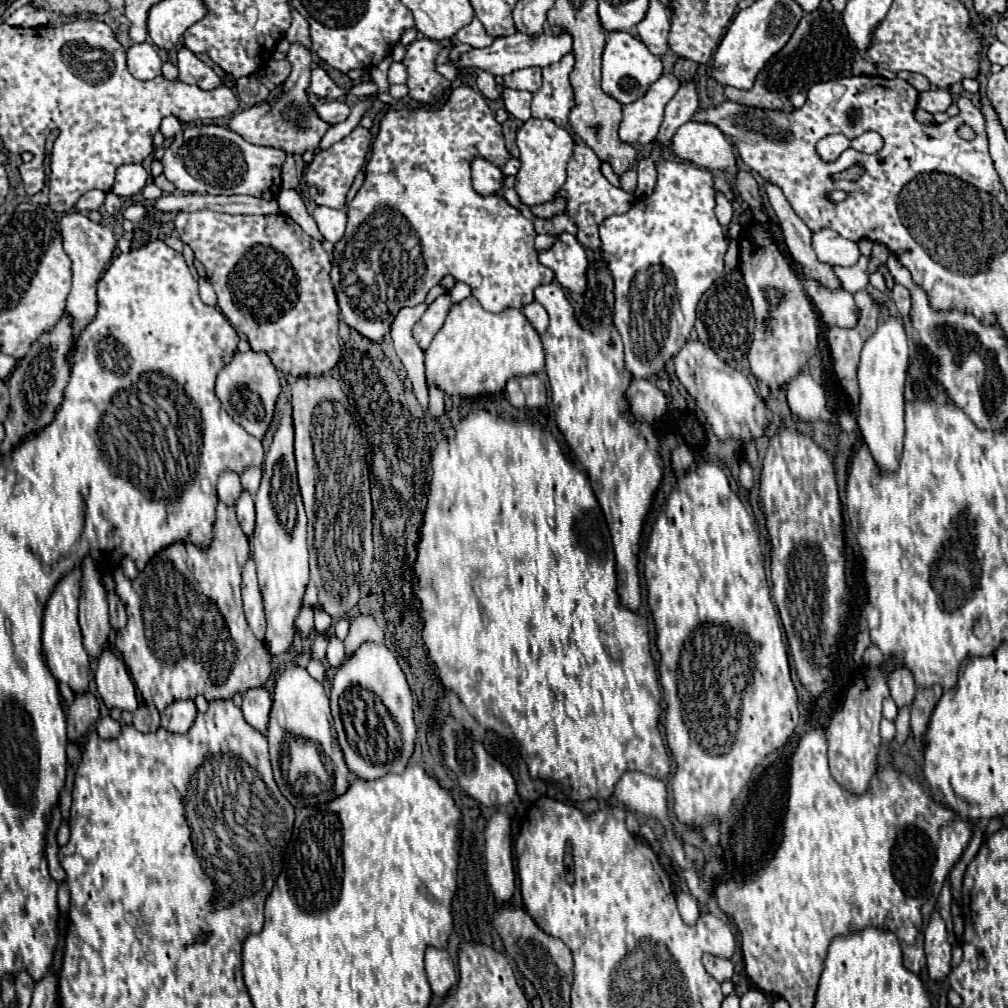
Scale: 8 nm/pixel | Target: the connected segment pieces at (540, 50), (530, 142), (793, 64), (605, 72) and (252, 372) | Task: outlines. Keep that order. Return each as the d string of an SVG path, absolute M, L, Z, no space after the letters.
M562 29L558 35L554 35L552 31L542 31L536 35L526 35L526 33L514 33L508 37L498 37L490 47L484 49L472 49L470 53L464 53L460 57L460 61L456 63L456 67L478 67L484 69L492 75L508 75L512 71L524 69L524 67L546 67L552 63L558 63L566 53L572 51L572 35Z
M528 119L516 135L516 145L520 149L520 169L516 175L516 193L520 201L528 207L546 203L566 181L566 163L574 149L572 135L548 119Z
M818 9L816 13L806 13L802 17L802 21L798 23L796 31L792 33L790 41L784 45L784 49L774 55L770 59L770 63L766 63L766 67L758 73L756 81L754 81L754 87L748 89L748 91L742 91L742 89L734 89L734 87L724 87L724 97L730 99L730 101L736 101L736 103L742 103L742 105L748 105L748 107L762 107L762 109L782 109L782 111L792 111L792 103L788 101L788 97L792 93L798 93L798 91L806 91L808 87L812 87L816 81L830 81L830 79L842 79L842 77L856 77L856 75L868 75L868 77L876 77L878 71L876 71L876 65L866 61L858 49L854 47L854 43L850 41L848 33L846 33L846 27L842 23L842 17L840 13L820 13L822 9Z
M614 31L614 35L610 35L602 55L602 89L606 95L616 99L620 105L628 105L644 97L650 85L660 77L662 77L662 61L660 57L652 55L642 41L622 31Z
M246 351L246 353L236 353L228 365L218 373L216 379L216 395L228 415L242 425L250 435L262 439L266 429L272 423L274 417L274 405L280 395L280 379L276 373L276 367L272 365L270 357L266 353L256 353L256 351Z

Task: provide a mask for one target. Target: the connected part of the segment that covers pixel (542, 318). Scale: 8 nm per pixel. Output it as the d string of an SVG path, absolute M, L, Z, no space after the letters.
M532 301L530 305L526 305L524 307L524 315L528 317L528 321L534 325L534 329L540 335L546 331L546 327L548 327L548 313L546 313L546 309L538 301Z

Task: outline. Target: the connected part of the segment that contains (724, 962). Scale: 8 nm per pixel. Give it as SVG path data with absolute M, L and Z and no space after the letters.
M704 955L702 957L706 971L712 975L718 983L731 980L734 974L734 966L728 959L718 959L714 955Z

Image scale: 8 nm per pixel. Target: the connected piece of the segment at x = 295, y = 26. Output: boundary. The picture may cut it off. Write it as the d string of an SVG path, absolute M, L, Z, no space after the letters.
M290 7L292 11L292 25L290 29L286 31L286 39L290 43L302 43L306 47L310 47L310 35L308 35L308 21L294 9Z

